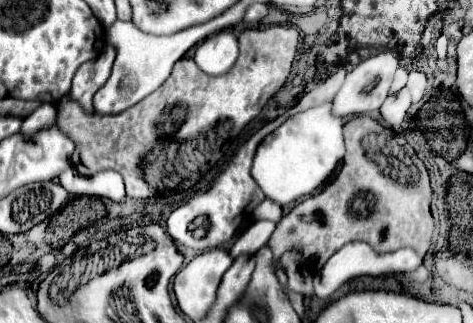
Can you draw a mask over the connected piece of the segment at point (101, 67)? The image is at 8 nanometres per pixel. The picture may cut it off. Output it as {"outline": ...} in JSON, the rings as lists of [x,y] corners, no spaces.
{"outline":[[[107,45],[103,49],[103,53],[95,59],[95,61],[87,61],[83,63],[75,77],[73,77],[73,87],[69,91],[69,97],[77,103],[81,103],[81,107],[85,111],[93,111],[91,107],[91,99],[93,95],[97,93],[99,87],[105,85],[105,81],[109,79],[109,73],[111,73],[111,65],[115,61],[115,47],[113,45]]]}

